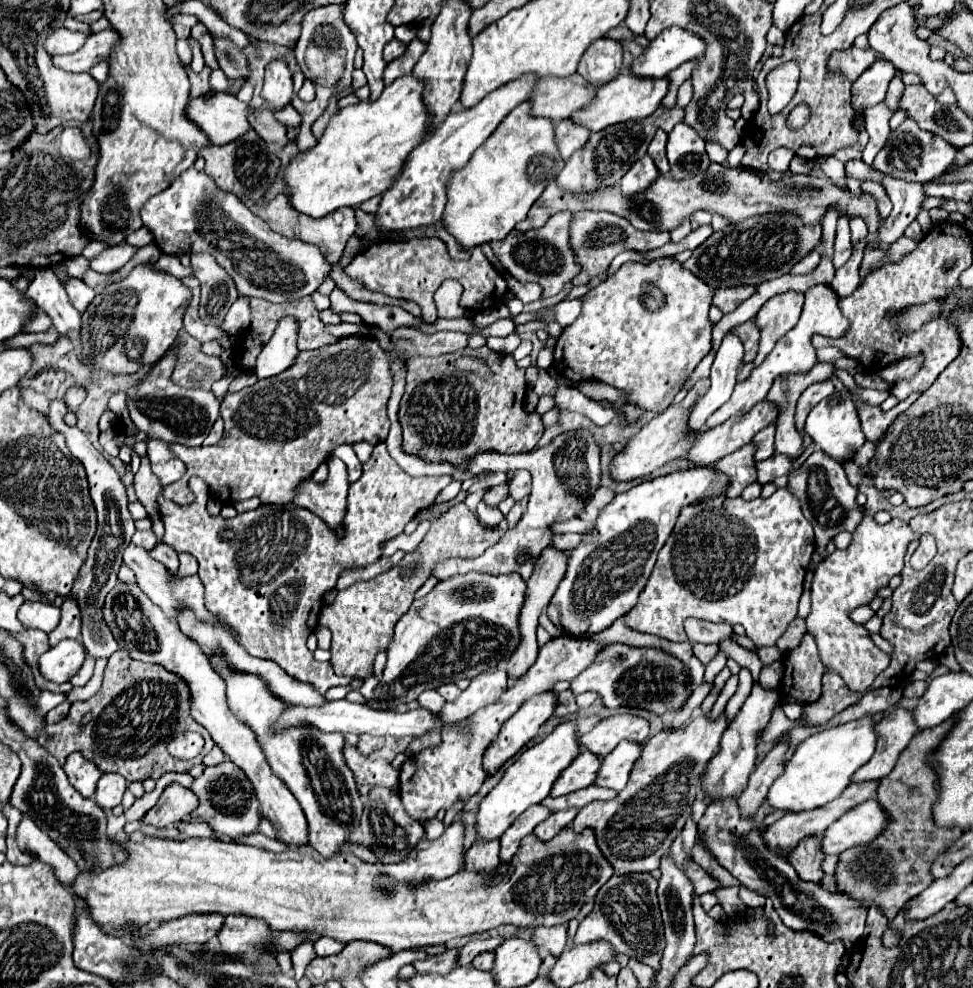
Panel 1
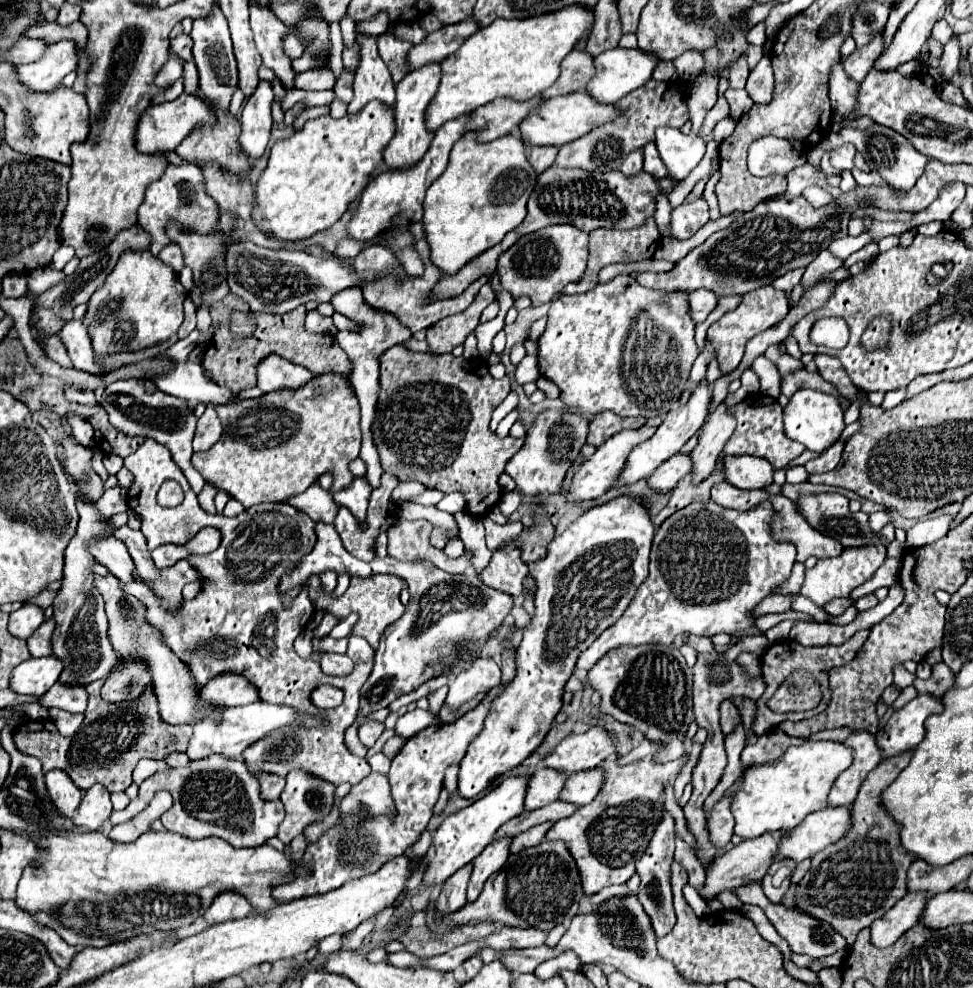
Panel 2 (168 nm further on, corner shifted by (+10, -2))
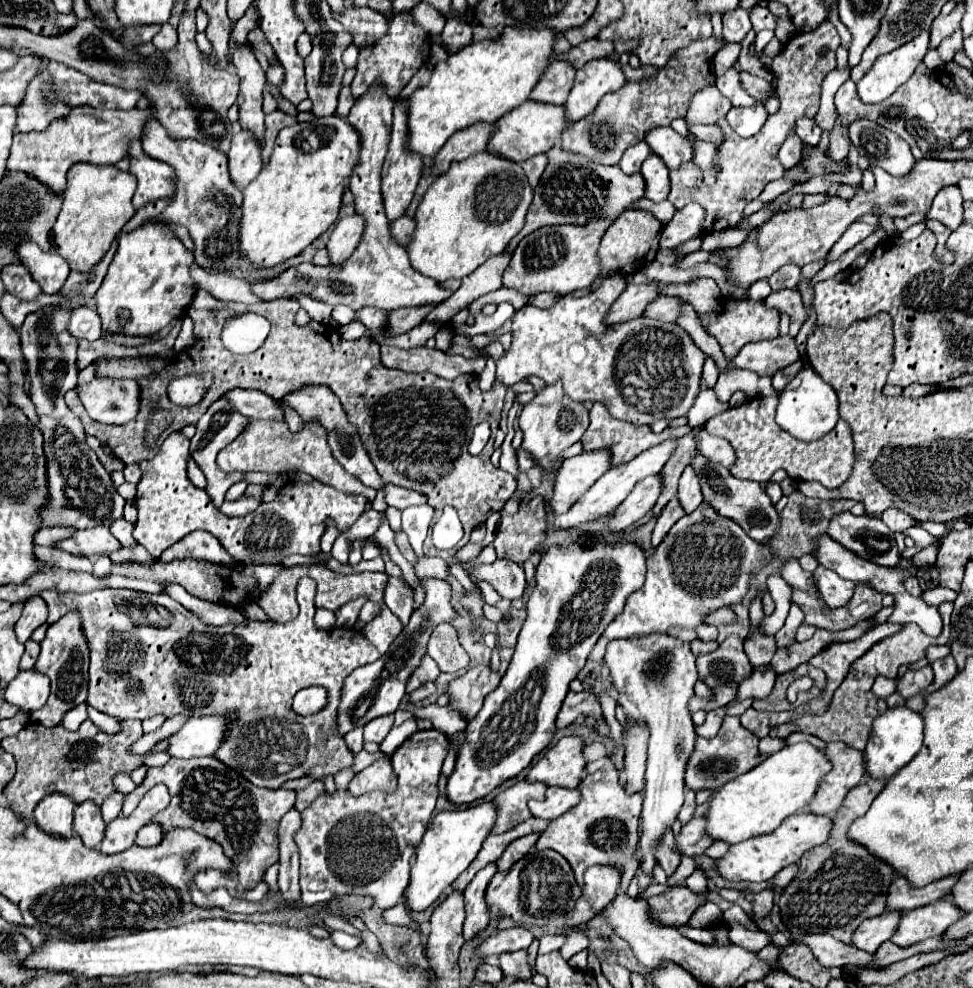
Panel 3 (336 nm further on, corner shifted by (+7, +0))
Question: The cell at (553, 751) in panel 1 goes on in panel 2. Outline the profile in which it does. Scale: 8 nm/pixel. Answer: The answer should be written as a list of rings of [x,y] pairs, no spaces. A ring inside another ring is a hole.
[[[519,774],[519,776],[507,776],[497,788],[493,788],[487,796],[481,796],[479,800],[475,800],[471,806],[453,812],[449,818],[445,818],[433,838],[435,850],[429,856],[427,862],[427,870],[423,880],[427,884],[441,884],[445,882],[451,874],[455,874],[461,866],[469,864],[475,856],[479,856],[483,852],[483,848],[493,840],[495,832],[499,830],[501,824],[505,824],[507,820],[515,818],[517,814],[523,812],[525,808],[525,794],[527,794],[527,786],[529,786],[529,774]]]

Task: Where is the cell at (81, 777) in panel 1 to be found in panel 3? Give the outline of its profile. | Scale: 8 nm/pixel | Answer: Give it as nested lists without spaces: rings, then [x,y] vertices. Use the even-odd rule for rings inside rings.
[[[46,796],[34,810],[36,826],[56,838],[72,838],[72,812],[76,804],[68,796]]]

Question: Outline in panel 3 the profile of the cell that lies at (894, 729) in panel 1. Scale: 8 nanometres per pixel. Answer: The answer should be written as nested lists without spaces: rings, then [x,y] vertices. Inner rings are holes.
[[[830,742],[822,752],[832,764],[832,770],[820,780],[816,796],[808,804],[808,812],[832,816],[832,812],[844,802],[844,796],[864,782],[864,762],[860,760],[860,750],[848,748],[840,742]]]

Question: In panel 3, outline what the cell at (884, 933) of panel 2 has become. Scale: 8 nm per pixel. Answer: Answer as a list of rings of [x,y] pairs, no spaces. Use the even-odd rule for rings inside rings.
[[[892,912],[892,916],[874,916],[864,920],[854,936],[852,936],[852,946],[874,954],[878,950],[878,946],[886,940],[890,940],[892,932],[896,932],[896,920],[900,920],[900,912]]]

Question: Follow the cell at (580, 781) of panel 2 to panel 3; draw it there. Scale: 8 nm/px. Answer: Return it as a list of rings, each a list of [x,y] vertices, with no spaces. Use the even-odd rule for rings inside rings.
[[[548,788],[544,794],[544,800],[530,800],[528,808],[534,818],[554,820],[554,818],[562,816],[568,808],[572,808],[572,804],[576,804],[576,800],[580,800],[578,788],[572,792],[568,792],[566,788]]]

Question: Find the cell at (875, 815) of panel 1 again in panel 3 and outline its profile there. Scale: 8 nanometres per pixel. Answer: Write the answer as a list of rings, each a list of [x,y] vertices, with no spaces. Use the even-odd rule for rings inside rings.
[[[800,812],[798,816],[788,816],[784,824],[780,824],[774,832],[754,836],[750,840],[744,840],[740,844],[732,844],[728,854],[720,860],[716,860],[716,872],[730,882],[764,882],[774,878],[782,868],[790,864],[798,864],[804,852],[812,850],[818,844],[824,844],[828,840],[828,832],[832,830],[832,820],[828,816],[816,816],[810,812]]]

